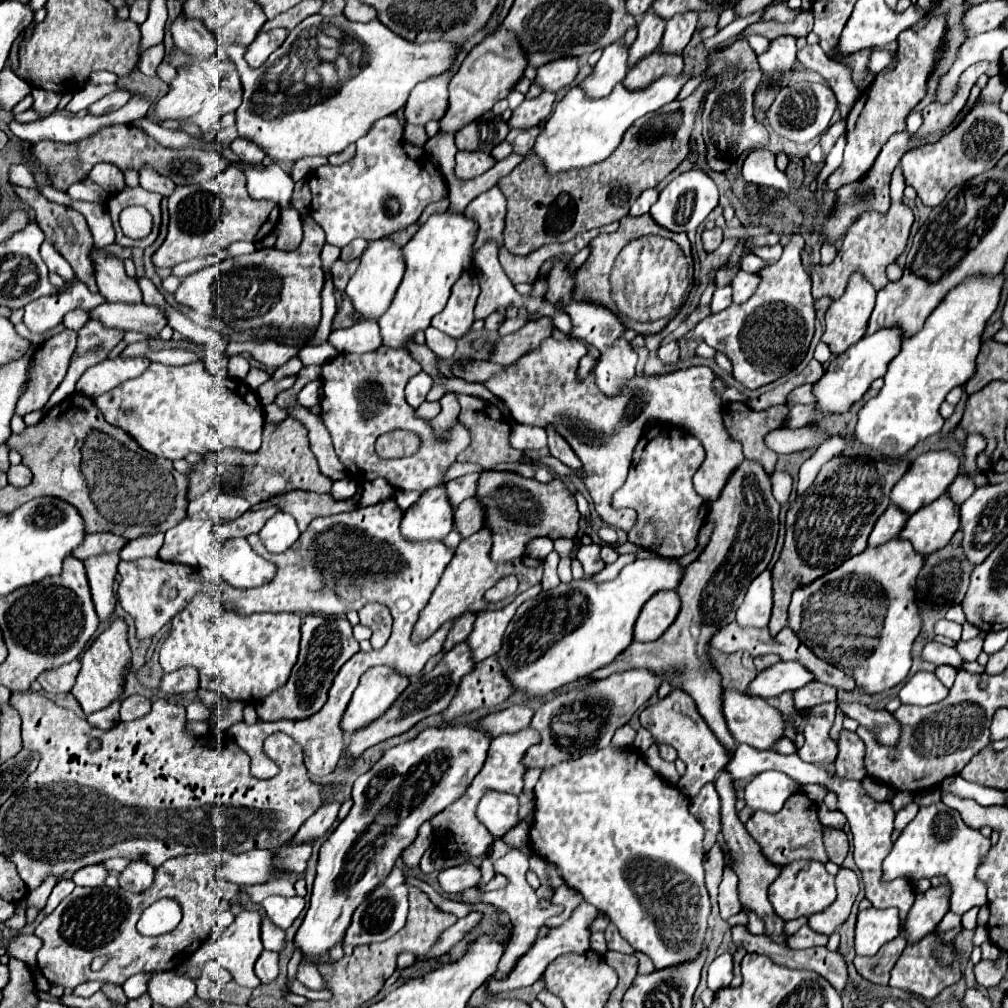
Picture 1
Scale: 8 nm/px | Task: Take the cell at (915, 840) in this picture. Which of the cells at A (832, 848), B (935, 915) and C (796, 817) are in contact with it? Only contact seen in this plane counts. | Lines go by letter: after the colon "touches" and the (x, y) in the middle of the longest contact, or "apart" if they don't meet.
A: apart
B: touches (950, 895)
C: apart

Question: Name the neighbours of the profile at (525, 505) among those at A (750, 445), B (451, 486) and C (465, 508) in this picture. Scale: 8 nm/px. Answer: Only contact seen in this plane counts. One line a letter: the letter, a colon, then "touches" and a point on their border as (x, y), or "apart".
A: apart
B: touches (475, 485)
C: touches (482, 510)

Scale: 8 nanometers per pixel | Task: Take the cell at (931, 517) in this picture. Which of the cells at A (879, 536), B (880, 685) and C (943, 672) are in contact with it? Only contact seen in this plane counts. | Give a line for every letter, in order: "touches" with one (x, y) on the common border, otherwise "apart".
A: touches (902, 527)
B: touches (912, 546)
C: apart

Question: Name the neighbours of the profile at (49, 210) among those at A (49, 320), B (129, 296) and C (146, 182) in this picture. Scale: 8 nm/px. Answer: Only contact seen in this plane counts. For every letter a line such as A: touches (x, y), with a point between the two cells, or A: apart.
A: touches (86, 284)
B: touches (95, 269)
C: apart

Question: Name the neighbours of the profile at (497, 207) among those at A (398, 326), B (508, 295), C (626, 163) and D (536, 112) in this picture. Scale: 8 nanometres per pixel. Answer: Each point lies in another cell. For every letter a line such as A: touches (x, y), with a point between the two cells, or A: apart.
A: touches (476, 231)
B: touches (484, 245)
C: touches (505, 214)
D: apart

